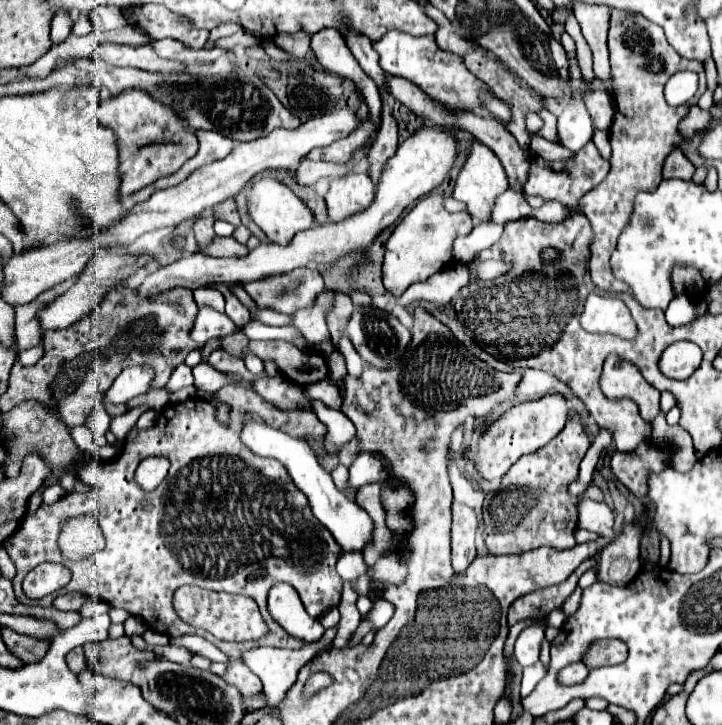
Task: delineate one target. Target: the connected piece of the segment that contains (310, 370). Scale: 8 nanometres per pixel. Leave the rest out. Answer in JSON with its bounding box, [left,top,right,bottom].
[241,341,329,385]

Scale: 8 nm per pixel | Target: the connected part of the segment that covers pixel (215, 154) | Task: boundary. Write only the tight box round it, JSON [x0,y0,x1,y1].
[155,131,233,189]

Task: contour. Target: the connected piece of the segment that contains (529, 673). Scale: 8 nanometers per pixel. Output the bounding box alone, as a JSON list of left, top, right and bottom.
[523,661,549,695]

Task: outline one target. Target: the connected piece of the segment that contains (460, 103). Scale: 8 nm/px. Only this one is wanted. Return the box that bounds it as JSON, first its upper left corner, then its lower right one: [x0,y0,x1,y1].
[373,31,491,111]

